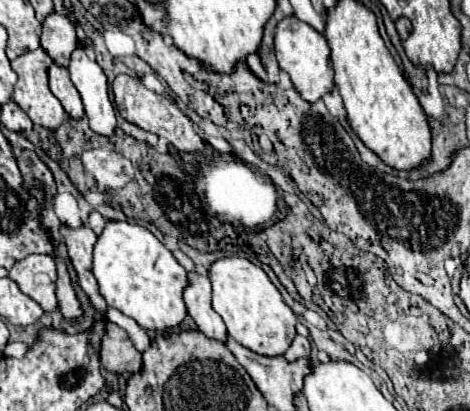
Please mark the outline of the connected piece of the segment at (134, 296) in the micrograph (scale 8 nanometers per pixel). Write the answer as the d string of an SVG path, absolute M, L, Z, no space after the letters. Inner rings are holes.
M107 221L93 251L93 275L109 307L135 319L147 331L169 331L183 323L187 307L183 291L189 285L185 267L145 227L125 221Z

